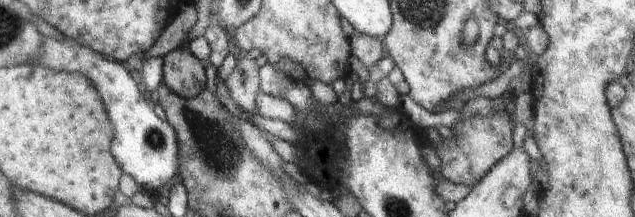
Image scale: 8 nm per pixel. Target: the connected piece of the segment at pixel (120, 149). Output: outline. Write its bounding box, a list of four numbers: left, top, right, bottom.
[36,35,178,195]

